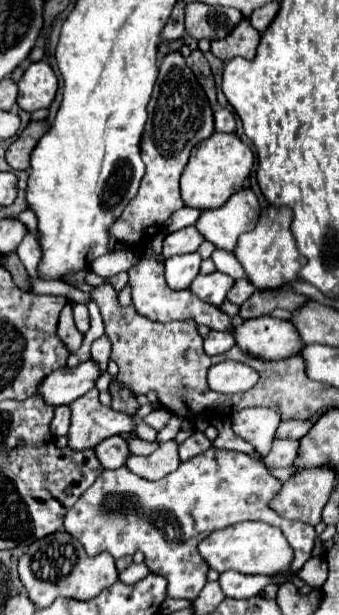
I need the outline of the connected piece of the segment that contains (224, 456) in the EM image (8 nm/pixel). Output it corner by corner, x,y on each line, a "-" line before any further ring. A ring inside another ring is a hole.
212,447
212,449
192,457
190,461
180,463
180,467
174,473
166,475
160,481
146,481
146,479
134,475
128,467
120,467
116,471
106,469
94,481
94,485
82,493
82,497
76,501
76,505
66,513
64,529
84,545
84,549
90,557
94,557
102,551
108,551
114,559
120,559
120,557
128,557
128,555
132,557
136,551
142,551
146,557
146,567
152,573
162,575
168,581
166,597
196,599
206,583
206,573
208,573
208,565
196,551
196,545
204,537
208,537
212,531
226,529
226,527
242,523
242,521
264,521
264,523
270,523
270,525
276,525
278,529
282,529
282,533
288,537
290,547
294,549
294,559
292,559
292,565
288,571
274,573
272,577
290,577
292,573
300,571
302,565
310,559
312,543
316,539
314,527
306,525
306,523
286,521
270,507
272,497
276,497
276,493
280,489
282,489
282,481
276,479
274,475
270,475
266,471
264,463
260,459
256,459
254,455
-
252,493
258,495
258,501
254,501
254,503
250,503

